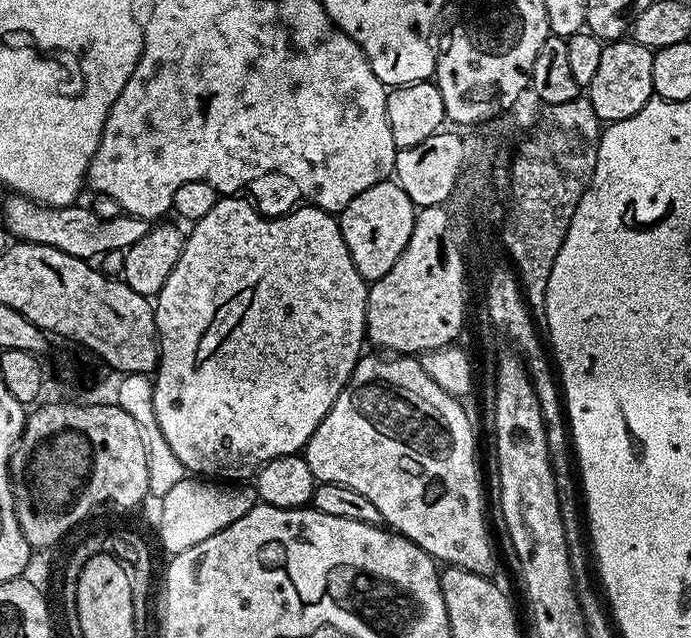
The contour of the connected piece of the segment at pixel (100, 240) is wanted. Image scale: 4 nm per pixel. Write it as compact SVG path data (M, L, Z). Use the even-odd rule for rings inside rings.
M12 194L9 197L9 200L4 204L4 220L2 220L3 227L8 230L9 237L26 244L54 246L66 254L74 254L74 258L82 258L89 262L95 261L95 256L96 259L103 258L107 252L127 252L128 248L134 246L134 242L138 242L138 238L142 238L142 234L146 234L150 227L149 221L140 216L122 214L118 218L98 218L98 214L94 214L91 207L88 206L84 206L84 208L80 208L81 206L47 208L44 204L35 204L26 196Z

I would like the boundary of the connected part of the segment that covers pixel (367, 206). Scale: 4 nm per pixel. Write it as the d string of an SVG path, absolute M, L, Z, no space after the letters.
M387 179L370 186L370 190L362 190L362 194L354 198L354 202L347 204L338 213L342 238L350 250L350 258L358 274L362 274L365 282L382 278L382 274L386 274L386 270L390 270L390 266L398 262L402 250L406 250L410 242L417 211L406 190Z

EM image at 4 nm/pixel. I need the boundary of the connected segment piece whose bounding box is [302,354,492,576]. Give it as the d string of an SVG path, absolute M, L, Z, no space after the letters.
M408 354L368 355L361 355L342 394L338 394L334 406L330 406L330 414L326 414L322 422L318 422L318 430L314 430L307 446L302 450L305 462L319 483L350 486L350 490L363 494L367 500L374 502L374 506L378 506L381 521L391 531L399 532L407 540L414 542L427 556L441 565L465 568L479 576L488 576L492 568L492 540L488 537L488 520L484 517L484 488L480 485L480 464L476 461L476 432L472 429L472 420L468 417L467 410L460 405L463 403L457 397L446 394L446 390L442 390L442 386L438 386L438 382L434 382L430 374L426 374L426 370L422 370L419 359Z

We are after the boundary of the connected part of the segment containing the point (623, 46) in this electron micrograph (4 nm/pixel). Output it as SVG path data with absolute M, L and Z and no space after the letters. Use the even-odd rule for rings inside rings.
M621 38L605 43L598 71L594 74L594 82L586 90L586 99L594 106L594 114L602 122L625 120L646 102L653 99L654 93L654 52L631 38Z

